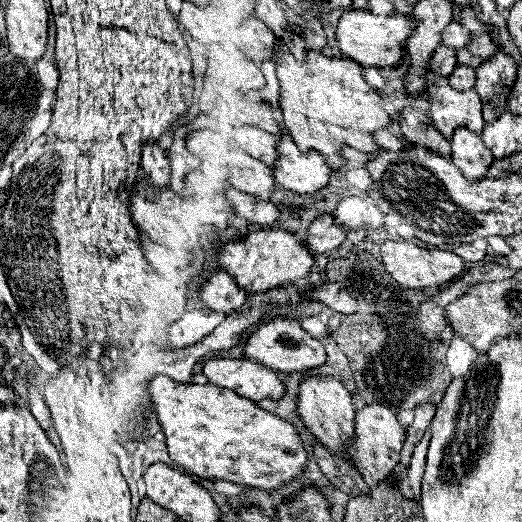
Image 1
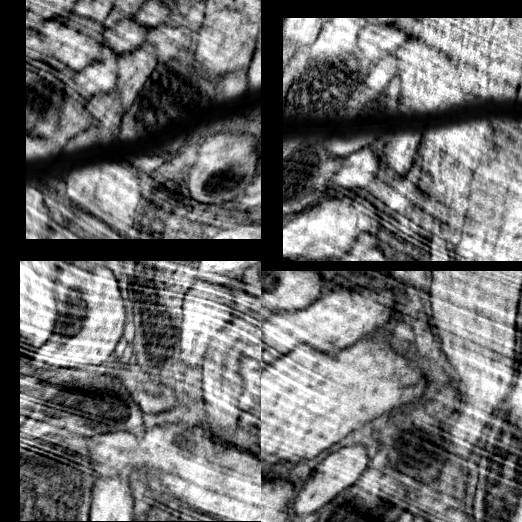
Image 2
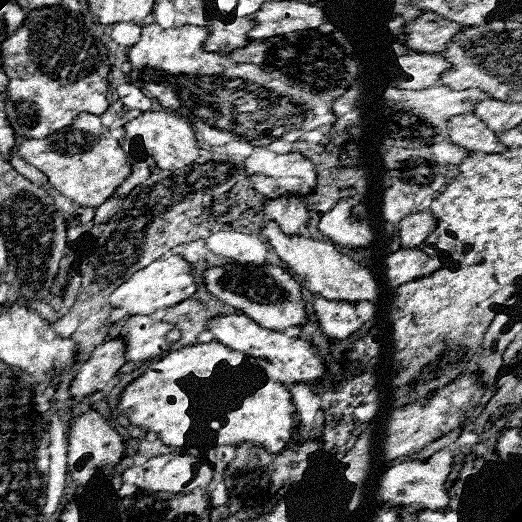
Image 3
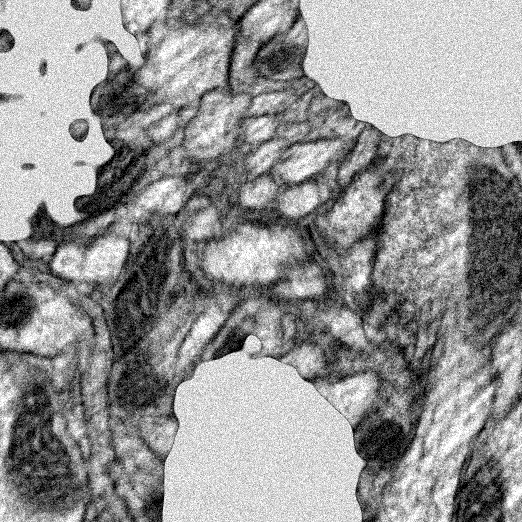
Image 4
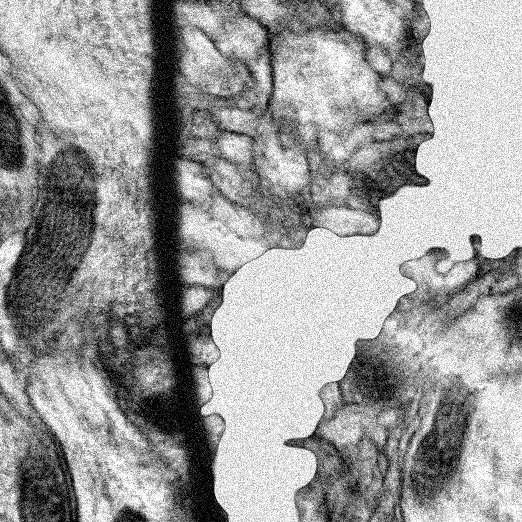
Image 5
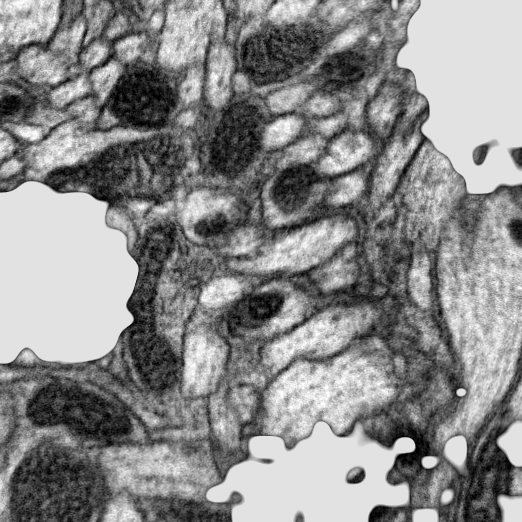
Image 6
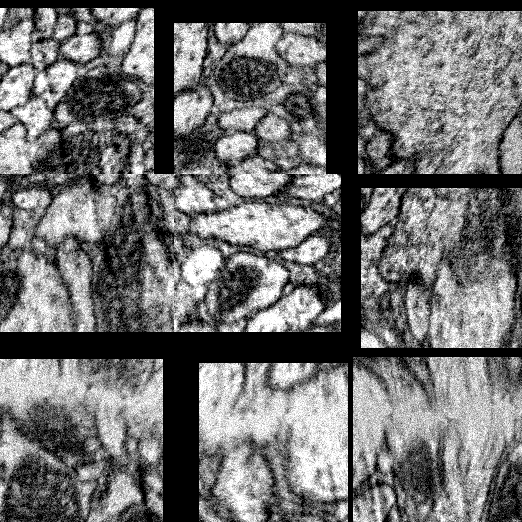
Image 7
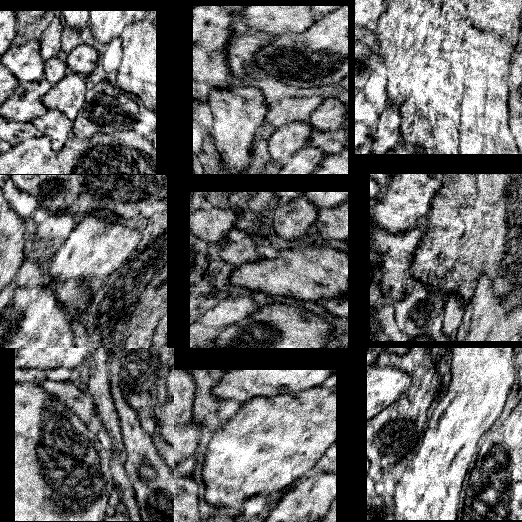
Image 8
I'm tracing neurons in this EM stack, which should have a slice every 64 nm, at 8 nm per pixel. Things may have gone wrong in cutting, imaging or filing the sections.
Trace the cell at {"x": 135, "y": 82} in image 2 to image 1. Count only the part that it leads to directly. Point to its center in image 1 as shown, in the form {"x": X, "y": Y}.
{"x": 449, "y": 110}

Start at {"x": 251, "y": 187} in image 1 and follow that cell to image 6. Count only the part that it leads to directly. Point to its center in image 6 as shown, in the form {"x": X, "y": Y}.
{"x": 310, "y": 146}

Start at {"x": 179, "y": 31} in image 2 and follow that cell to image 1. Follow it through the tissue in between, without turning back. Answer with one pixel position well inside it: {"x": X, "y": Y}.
{"x": 444, "y": 62}

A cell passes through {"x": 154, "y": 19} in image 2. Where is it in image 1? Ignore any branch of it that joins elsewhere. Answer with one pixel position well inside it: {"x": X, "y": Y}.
{"x": 454, "y": 37}

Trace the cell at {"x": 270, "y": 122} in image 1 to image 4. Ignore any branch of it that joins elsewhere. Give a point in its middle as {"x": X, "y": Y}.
{"x": 269, "y": 103}

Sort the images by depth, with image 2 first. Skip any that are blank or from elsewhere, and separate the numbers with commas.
2, 6, 3, 7, 8, 4, 5, 1

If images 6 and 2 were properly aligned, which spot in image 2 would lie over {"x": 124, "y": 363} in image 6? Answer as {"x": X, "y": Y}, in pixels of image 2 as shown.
{"x": 134, "y": 347}

